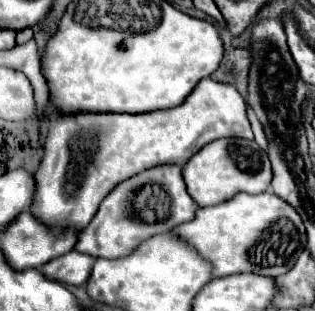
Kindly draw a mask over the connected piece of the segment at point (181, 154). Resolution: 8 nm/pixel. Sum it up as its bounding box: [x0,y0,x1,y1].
[31,79,253,229]

